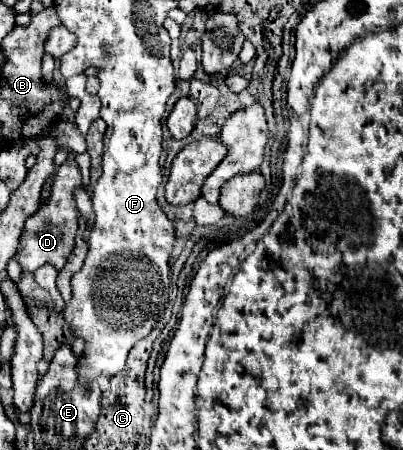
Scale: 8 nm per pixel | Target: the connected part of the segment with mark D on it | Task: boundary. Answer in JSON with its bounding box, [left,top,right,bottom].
[17,160,81,272]

